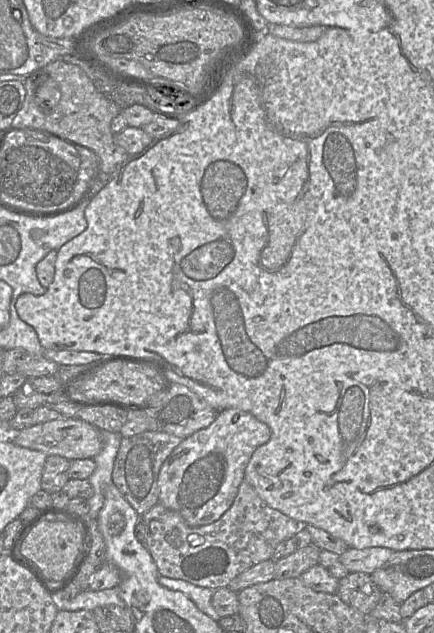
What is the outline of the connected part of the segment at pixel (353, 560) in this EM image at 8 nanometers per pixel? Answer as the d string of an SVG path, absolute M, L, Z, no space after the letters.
M349 547L339 555L339 558L349 573L362 572L370 575L386 563L396 552L399 551L385 547L370 547L364 549Z

